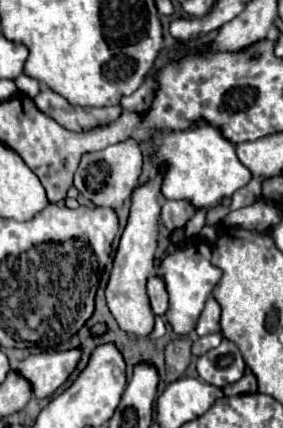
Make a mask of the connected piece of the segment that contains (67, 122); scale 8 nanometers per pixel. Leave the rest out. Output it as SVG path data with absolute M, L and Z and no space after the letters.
M42 86L40 94L32 98L34 106L44 112L46 116L54 118L60 126L72 132L88 132L100 126L106 126L114 122L120 114L120 106L108 106L108 108L80 108L80 106L70 106L60 94L54 94L50 88Z

